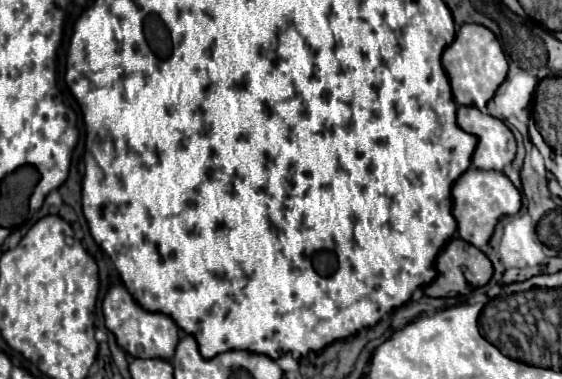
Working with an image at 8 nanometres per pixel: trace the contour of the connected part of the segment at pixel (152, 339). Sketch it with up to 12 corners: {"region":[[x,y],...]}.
{"region":[[122,285],[102,301],[106,329],[134,359],[174,357],[178,325]]}

